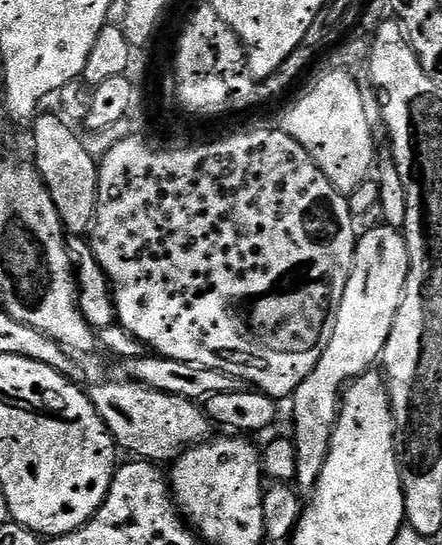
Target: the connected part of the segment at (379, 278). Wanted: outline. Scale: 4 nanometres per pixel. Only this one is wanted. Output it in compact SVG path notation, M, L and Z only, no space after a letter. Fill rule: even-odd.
M381 224L371 231L364 231L358 237L347 288L343 292L339 316L335 320L335 332L331 332L331 340L311 376L307 376L307 380L303 380L303 384L299 384L299 388L291 396L291 437L297 447L295 482L302 491L312 491L323 472L337 414L341 411L343 391L353 379L370 373L385 351L395 316L405 295L408 275L409 249L404 233L398 227Z

